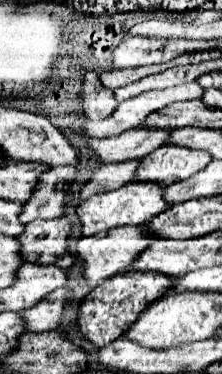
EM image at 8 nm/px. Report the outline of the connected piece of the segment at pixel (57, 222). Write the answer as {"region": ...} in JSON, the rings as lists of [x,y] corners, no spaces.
{"region":[[[64,217],[28,223],[24,233],[18,237],[20,255],[30,263],[58,265],[58,259],[68,257],[66,237],[70,237],[70,221]]]}

